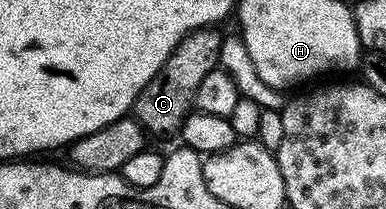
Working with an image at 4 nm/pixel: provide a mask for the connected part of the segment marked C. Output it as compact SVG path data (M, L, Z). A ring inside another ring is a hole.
M219 29L191 30L174 48L174 52L170 52L170 56L164 61L162 68L158 68L158 72L145 84L142 92L138 92L131 113L139 122L140 127L149 135L175 135L182 128L186 116L192 113L194 95L198 93L202 79L209 72L218 69L220 64L220 49L224 38L216 30Z

